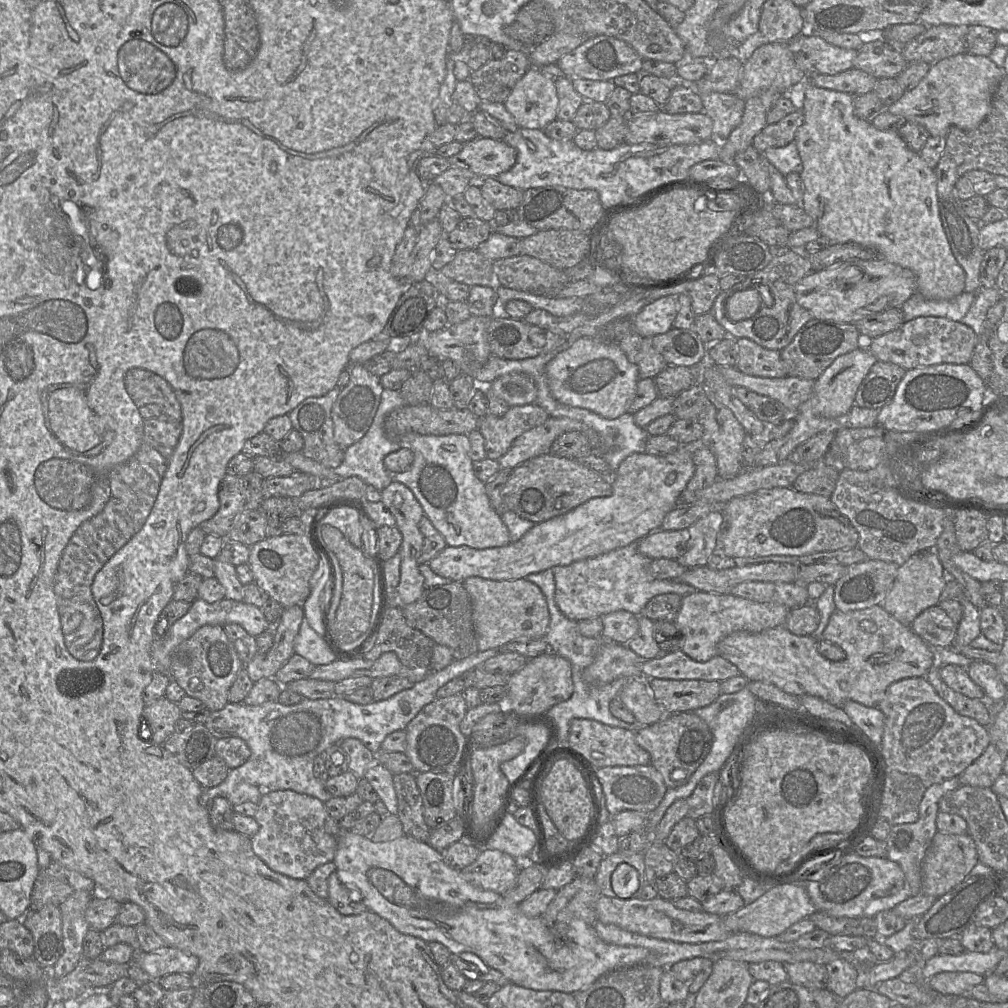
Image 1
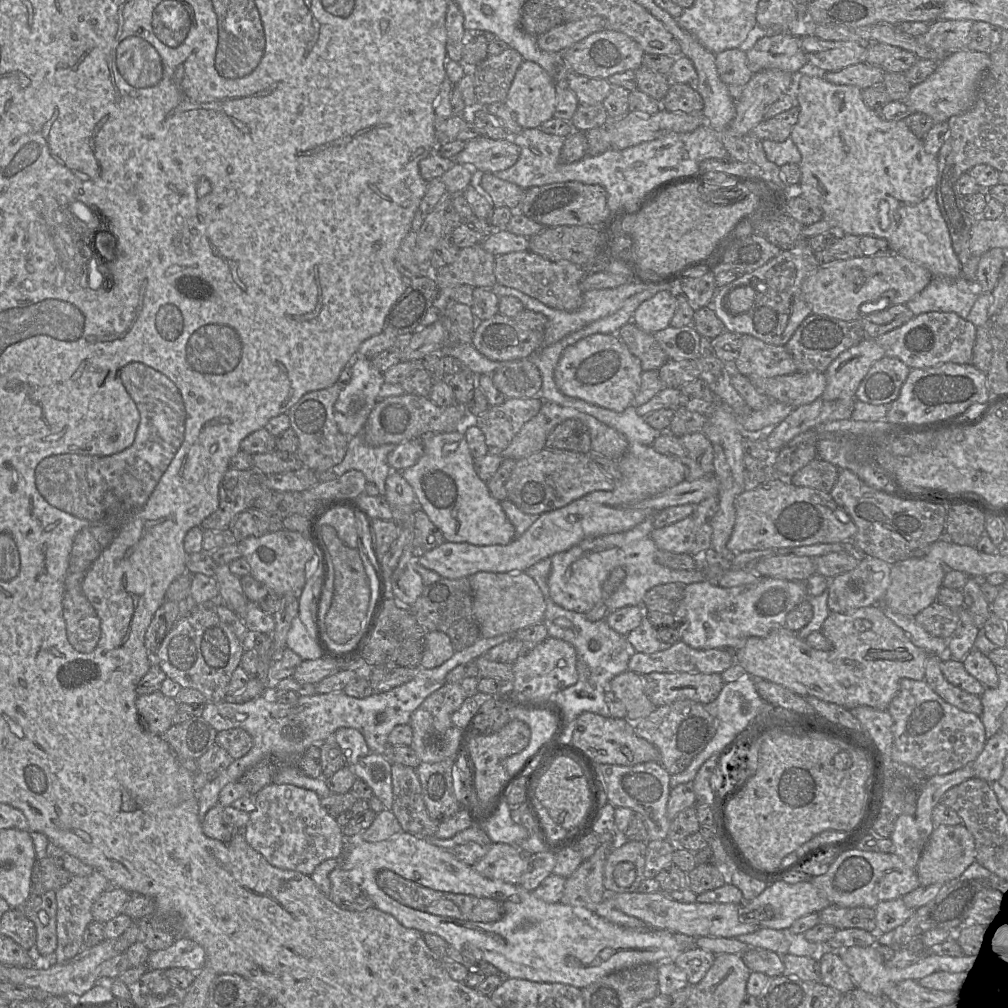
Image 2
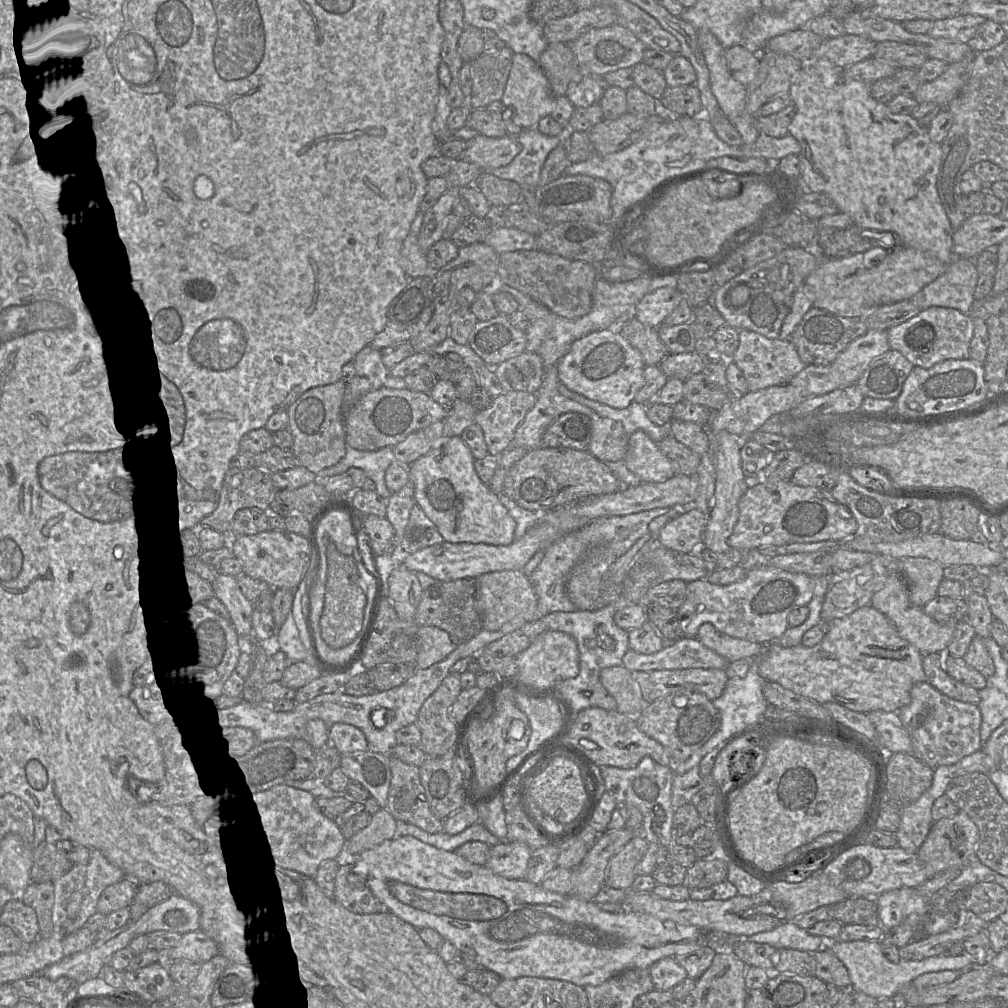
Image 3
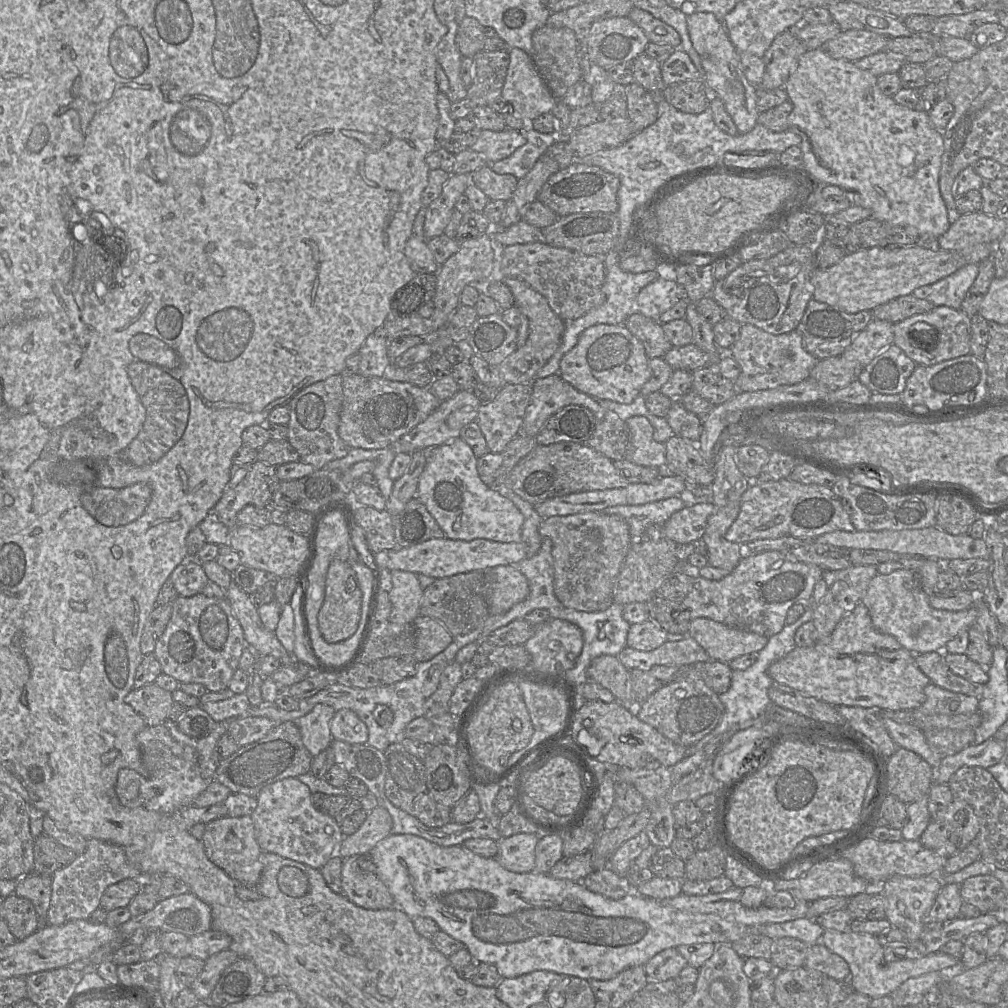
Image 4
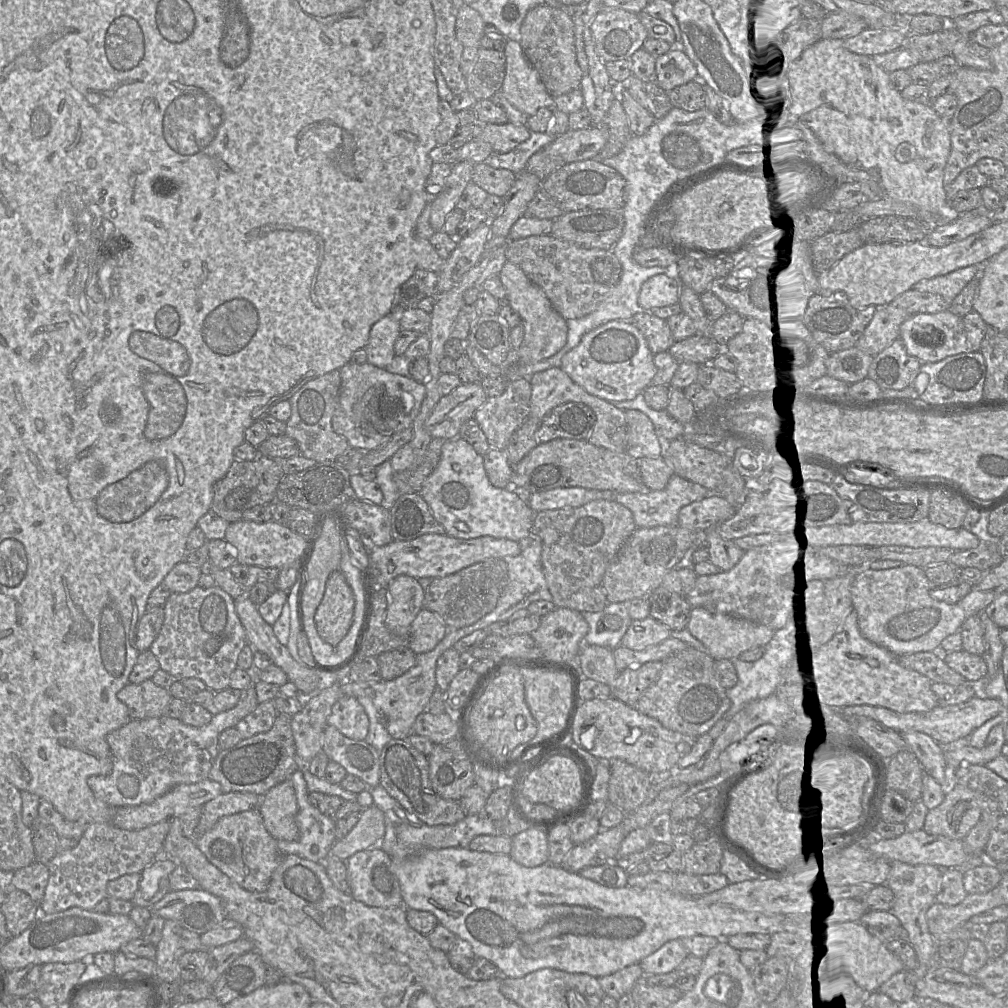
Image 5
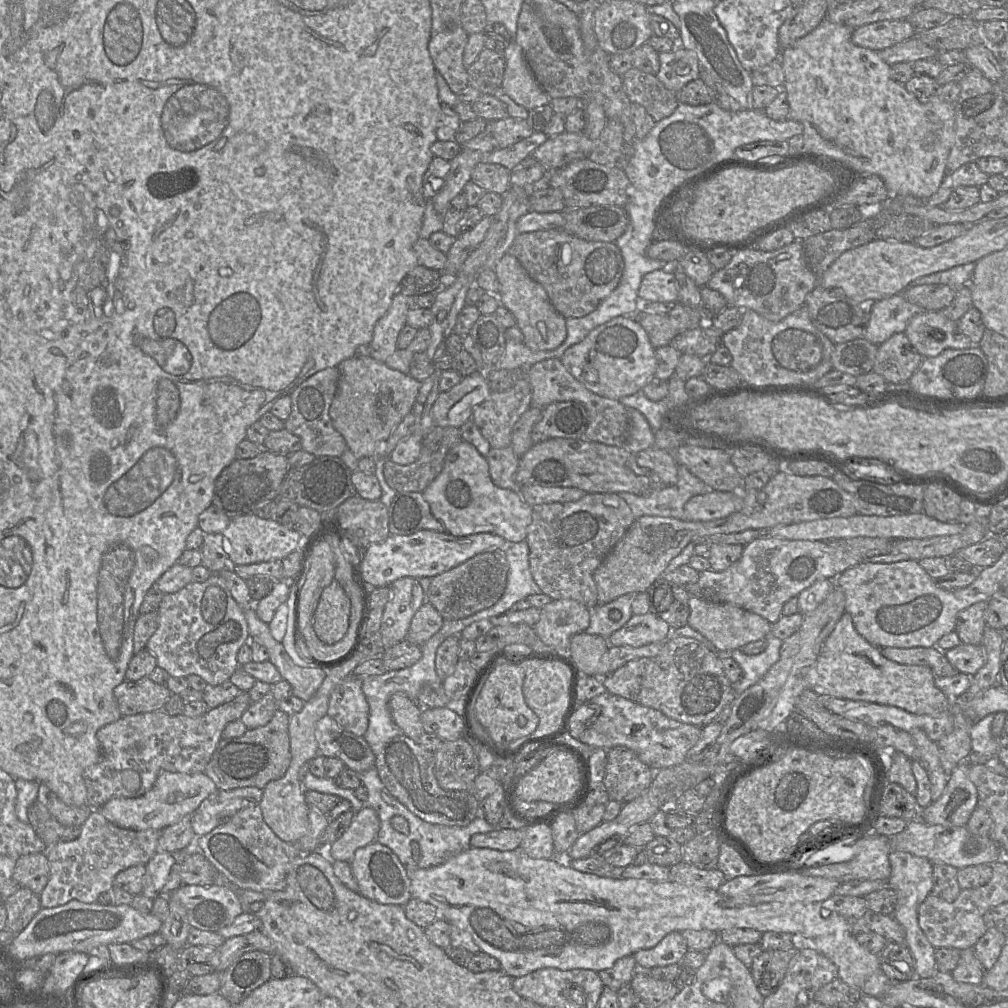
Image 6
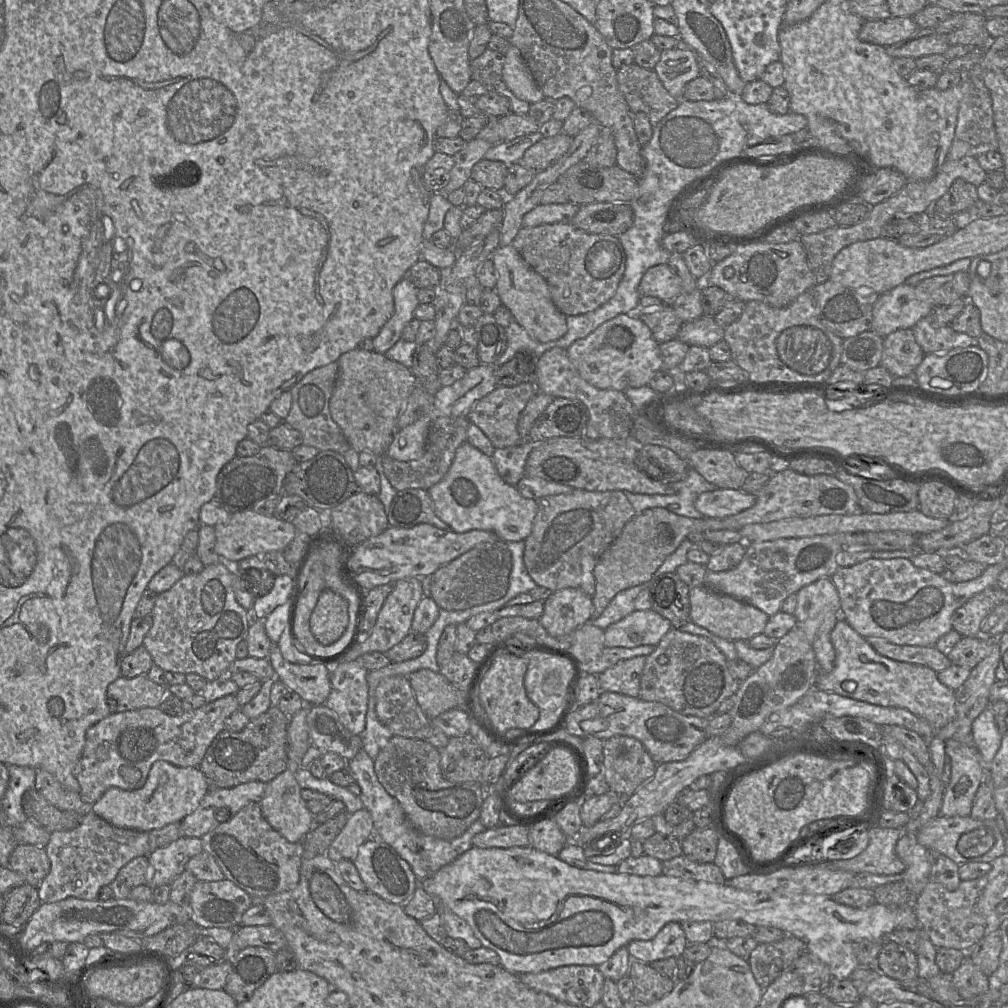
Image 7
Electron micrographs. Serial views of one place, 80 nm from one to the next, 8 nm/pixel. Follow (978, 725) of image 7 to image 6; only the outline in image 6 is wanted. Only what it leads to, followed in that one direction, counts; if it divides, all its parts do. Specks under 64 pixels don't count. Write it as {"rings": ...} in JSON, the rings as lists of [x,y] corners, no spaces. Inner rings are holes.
{"rings":[[[989,714],[974,723],[970,730],[971,752],[967,762],[969,765],[982,765],[997,756],[1000,746],[991,734],[991,724],[994,714]]]}

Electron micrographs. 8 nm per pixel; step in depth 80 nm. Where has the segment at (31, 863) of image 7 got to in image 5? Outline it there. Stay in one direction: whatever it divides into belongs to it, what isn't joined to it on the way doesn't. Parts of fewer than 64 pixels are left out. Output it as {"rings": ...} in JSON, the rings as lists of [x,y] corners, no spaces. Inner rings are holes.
{"rings":[[[34,861],[30,865],[14,872],[12,887],[26,892],[35,903],[40,905],[44,898],[48,879],[48,866]]]}

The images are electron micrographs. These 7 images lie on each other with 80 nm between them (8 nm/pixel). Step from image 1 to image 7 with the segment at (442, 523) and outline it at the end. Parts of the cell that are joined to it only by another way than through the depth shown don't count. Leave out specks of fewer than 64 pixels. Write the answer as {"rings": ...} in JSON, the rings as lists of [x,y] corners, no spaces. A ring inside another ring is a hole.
{"rings":[[[466,441],[456,449],[444,478],[428,492],[435,514],[457,533],[484,530],[505,542],[524,541],[532,531],[537,514],[536,500],[523,497],[516,486],[503,481],[492,458]]]}

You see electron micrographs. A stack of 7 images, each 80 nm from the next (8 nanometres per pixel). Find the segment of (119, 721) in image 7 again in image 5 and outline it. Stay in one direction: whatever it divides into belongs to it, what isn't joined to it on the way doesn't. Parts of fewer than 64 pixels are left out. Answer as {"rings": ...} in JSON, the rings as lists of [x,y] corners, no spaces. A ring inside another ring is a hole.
{"rings":[[[255,684],[241,690],[236,706],[228,711],[213,715],[211,721],[202,727],[184,724],[180,719],[160,716],[149,719],[132,719],[124,726],[110,732],[107,743],[110,747],[113,768],[108,775],[93,775],[87,784],[94,796],[113,808],[148,804],[180,784],[193,784],[208,779],[209,772],[219,753],[218,738],[226,729],[234,727],[240,720],[252,713],[258,706]]]}

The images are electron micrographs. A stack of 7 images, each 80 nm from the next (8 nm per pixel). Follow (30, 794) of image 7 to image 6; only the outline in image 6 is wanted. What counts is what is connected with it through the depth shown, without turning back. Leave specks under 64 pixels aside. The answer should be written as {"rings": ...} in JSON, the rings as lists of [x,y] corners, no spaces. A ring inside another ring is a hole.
{"rings":[[[35,801],[28,808],[29,822],[37,836],[46,844],[47,848],[60,842],[76,839],[80,832],[79,826],[64,826],[53,817],[48,808]]]}

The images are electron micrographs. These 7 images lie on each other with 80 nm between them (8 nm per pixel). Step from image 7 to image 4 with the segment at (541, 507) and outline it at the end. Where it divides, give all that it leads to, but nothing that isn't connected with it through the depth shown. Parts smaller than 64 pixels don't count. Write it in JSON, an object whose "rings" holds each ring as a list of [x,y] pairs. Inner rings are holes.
{"rings":[[[602,511],[551,516],[541,521],[539,534],[542,539],[549,538],[552,542],[554,593],[564,608],[601,612],[614,603],[613,587],[632,544],[628,523],[621,516]]]}

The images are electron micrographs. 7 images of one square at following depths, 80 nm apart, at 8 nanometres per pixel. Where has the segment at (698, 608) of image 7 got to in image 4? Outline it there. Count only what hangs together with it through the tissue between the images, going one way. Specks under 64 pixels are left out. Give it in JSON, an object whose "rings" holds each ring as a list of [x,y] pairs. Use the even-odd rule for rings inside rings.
{"rings":[[[696,618],[691,620],[688,634],[707,652],[710,660],[728,664],[740,656],[758,653],[768,643],[768,638],[765,636],[731,628],[708,618]]]}

